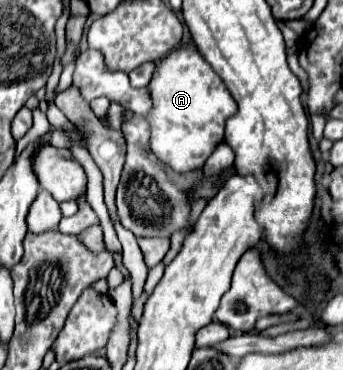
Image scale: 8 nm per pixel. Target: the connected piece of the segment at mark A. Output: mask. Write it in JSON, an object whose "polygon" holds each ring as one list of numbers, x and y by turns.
{"polygon":[[182,44,166,60,156,62,148,88,154,102,152,114,148,116,152,126,150,150,176,172,204,166,224,136,224,122,236,112,236,102,222,78,208,66,194,44]]}

